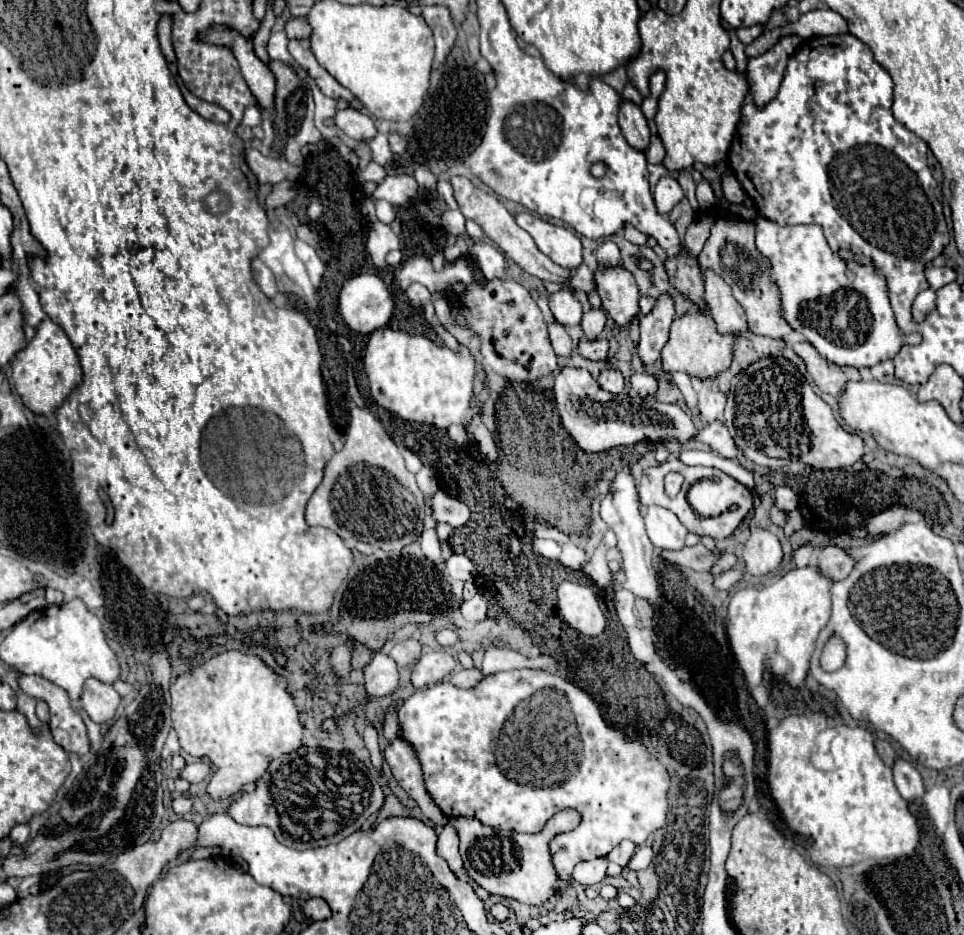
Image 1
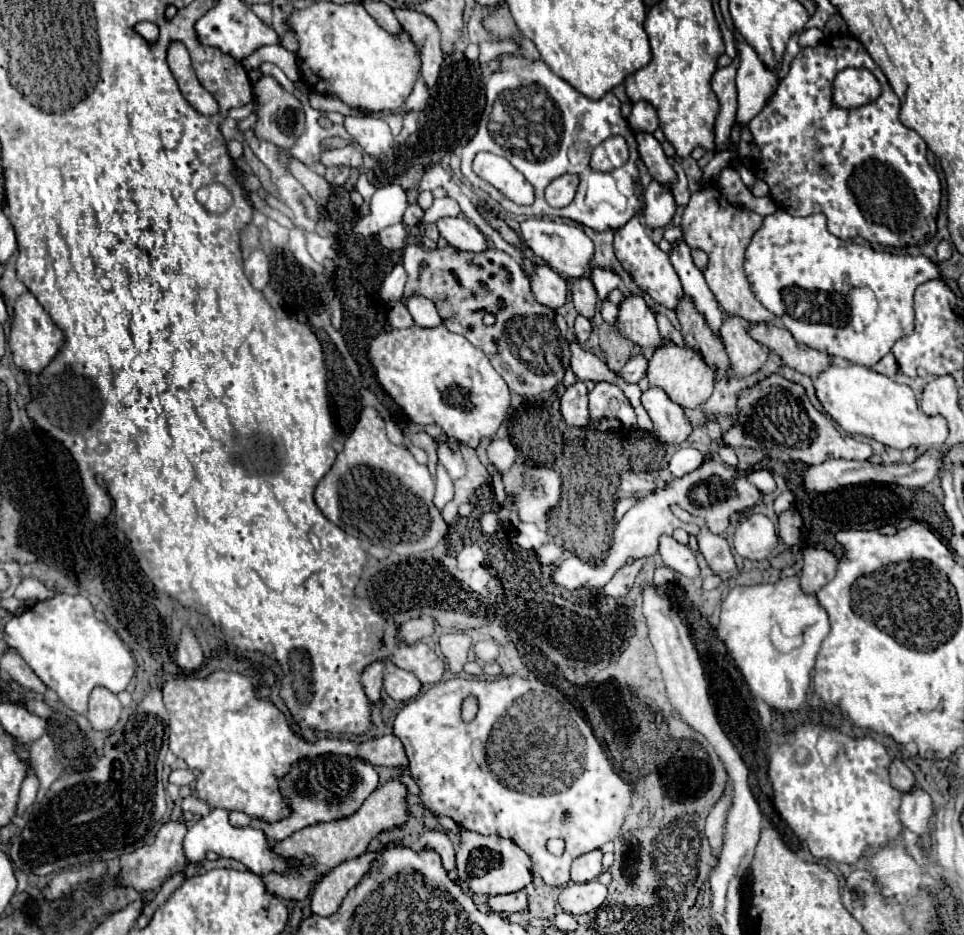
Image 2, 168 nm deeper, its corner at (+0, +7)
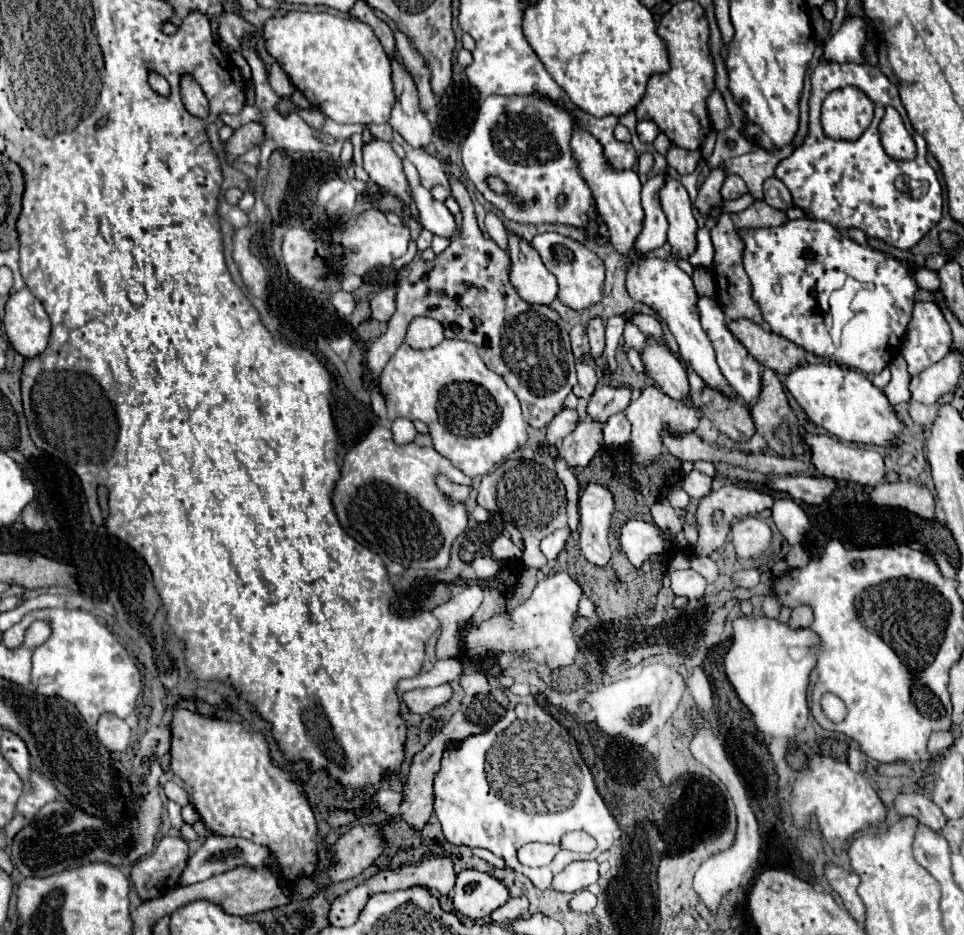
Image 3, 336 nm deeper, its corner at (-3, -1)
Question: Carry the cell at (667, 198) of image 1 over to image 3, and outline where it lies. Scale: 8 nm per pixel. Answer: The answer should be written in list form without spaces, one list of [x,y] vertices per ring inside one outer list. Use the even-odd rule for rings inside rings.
[[[666,170],[658,172],[656,176],[650,176],[646,184],[642,186],[642,208],[644,208],[644,222],[642,222],[642,232],[636,238],[636,244],[632,246],[632,252],[638,256],[644,256],[656,248],[660,248],[666,242],[666,230],[668,230],[668,220],[662,212],[658,192],[666,184]]]

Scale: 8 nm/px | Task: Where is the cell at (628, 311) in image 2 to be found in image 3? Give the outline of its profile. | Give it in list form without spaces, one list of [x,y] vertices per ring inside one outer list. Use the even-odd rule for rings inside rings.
[[[648,338],[648,346],[642,352],[642,362],[646,368],[646,376],[654,380],[654,384],[674,400],[690,400],[690,384],[684,372],[682,362],[654,338]]]

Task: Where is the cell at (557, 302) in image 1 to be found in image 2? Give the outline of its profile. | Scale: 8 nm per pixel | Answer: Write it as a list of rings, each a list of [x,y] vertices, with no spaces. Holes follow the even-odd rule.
[[[535,266],[535,272],[529,276],[529,280],[537,302],[553,310],[561,308],[567,302],[567,284],[549,266]]]

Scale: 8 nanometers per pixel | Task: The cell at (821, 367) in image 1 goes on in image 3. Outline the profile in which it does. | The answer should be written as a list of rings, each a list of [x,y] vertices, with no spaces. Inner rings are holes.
[[[730,320],[726,322],[726,328],[734,334],[736,340],[744,344],[756,362],[774,370],[778,376],[784,376],[792,368],[806,362],[802,348],[774,332],[766,332],[762,326],[750,320]]]

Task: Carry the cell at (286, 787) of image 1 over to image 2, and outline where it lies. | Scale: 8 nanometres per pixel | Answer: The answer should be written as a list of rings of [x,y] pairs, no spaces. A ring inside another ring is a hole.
[[[321,754],[315,758],[297,760],[293,768],[281,776],[279,780],[279,792],[289,806],[289,816],[277,820],[277,822],[265,822],[247,816],[241,810],[235,810],[229,814],[229,820],[233,826],[253,826],[261,828],[271,840],[285,840],[293,832],[303,830],[313,824],[325,824],[333,820],[341,820],[345,816],[353,816],[357,808],[367,800],[367,796],[377,788],[377,772],[369,762],[363,762],[359,758],[351,756],[337,756],[337,754]]]

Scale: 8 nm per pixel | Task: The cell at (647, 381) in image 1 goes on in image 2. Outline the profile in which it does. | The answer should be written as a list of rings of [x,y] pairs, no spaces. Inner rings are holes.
[[[645,388],[641,394],[641,404],[653,420],[653,434],[665,444],[681,444],[691,434],[691,426],[679,404],[673,404],[661,388]]]

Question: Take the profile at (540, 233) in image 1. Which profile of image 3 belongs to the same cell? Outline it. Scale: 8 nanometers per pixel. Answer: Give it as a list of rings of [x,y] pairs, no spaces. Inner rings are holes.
[[[556,232],[538,234],[538,236],[534,236],[534,240],[530,244],[538,250],[538,254],[544,260],[544,266],[548,268],[548,272],[552,272],[556,276],[556,280],[558,280],[558,300],[562,304],[580,312],[580,310],[586,310],[586,308],[590,308],[590,306],[594,306],[602,300],[604,264],[592,250],[588,250],[584,244],[570,240],[566,236],[560,236]]]

